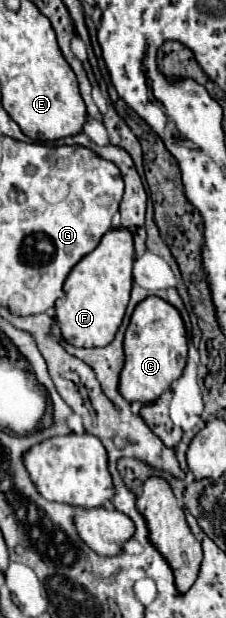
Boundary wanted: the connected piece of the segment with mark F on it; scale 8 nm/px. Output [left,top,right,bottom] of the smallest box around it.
[56,230,134,348]

